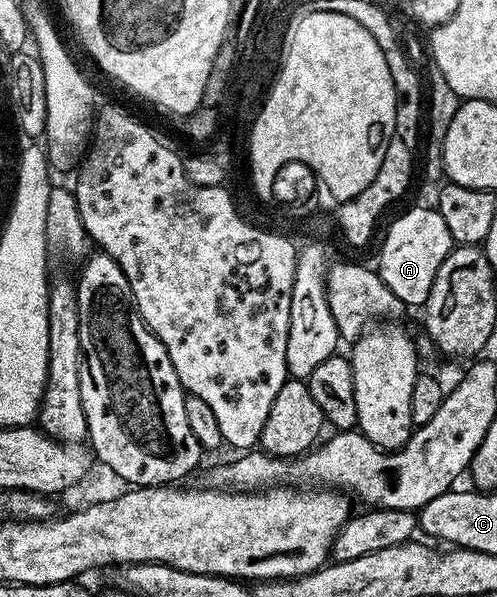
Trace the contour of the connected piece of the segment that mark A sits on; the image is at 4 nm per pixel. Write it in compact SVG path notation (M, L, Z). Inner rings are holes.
M420 206L417 210L408 210L401 218L392 222L392 227L384 234L384 243L380 246L380 266L378 273L381 280L398 296L405 307L423 307L430 296L430 288L434 284L434 276L438 276L438 268L442 268L442 260L454 248L450 228L446 228L446 220L442 220L439 210Z

